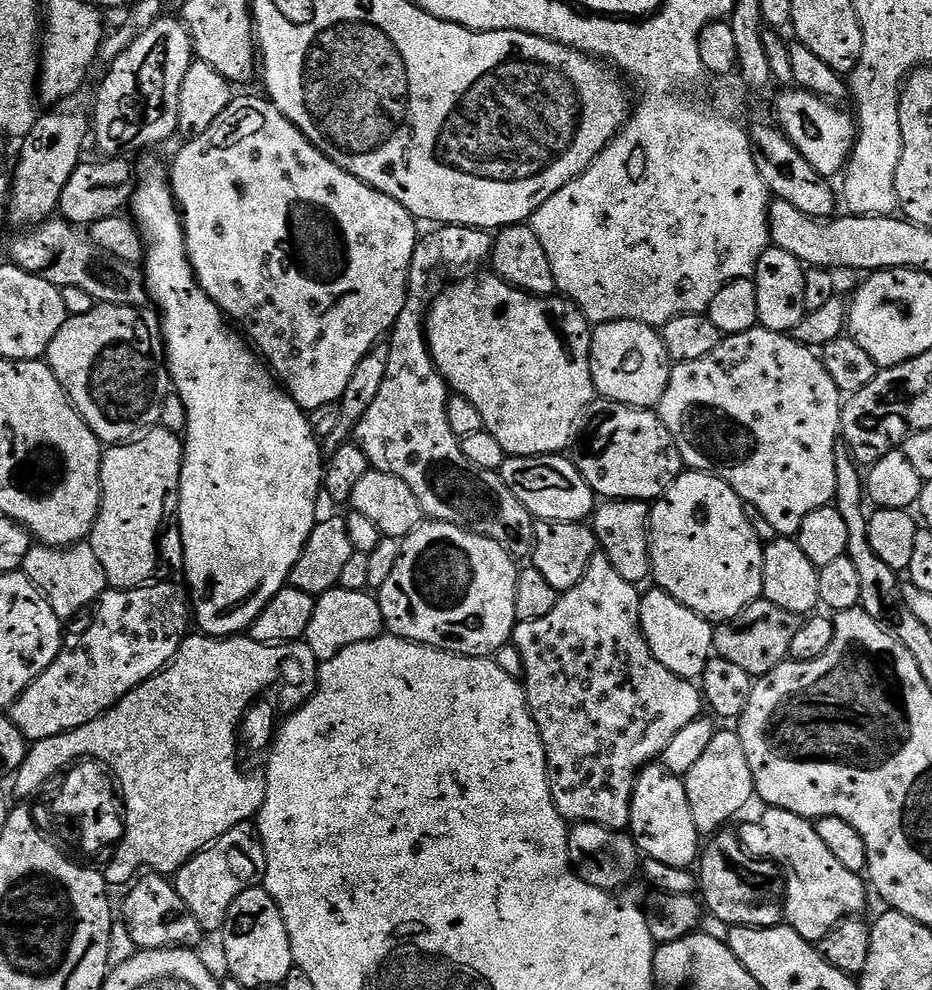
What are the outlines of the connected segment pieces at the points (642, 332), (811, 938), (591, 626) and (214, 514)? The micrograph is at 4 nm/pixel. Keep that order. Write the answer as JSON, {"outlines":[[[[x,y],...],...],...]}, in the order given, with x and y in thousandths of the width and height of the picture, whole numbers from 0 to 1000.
{"outlines":[[[[657,323],[652,327],[638,328],[635,337],[635,388],[647,403],[681,412],[703,413],[715,394],[721,374],[712,340],[701,328],[685,323]]],[[[838,816],[819,817],[812,828],[807,828],[792,843],[798,856],[812,867],[830,867],[843,882],[841,903],[841,929],[868,954],[879,955],[881,949],[900,935],[907,927],[918,927],[931,913],[933,897],[928,886],[913,881],[891,863],[891,858],[878,846],[874,831]]],[[[642,560],[633,568],[633,572],[627,583],[620,588],[620,592],[604,599],[600,608],[594,612],[594,616],[590,616],[590,620],[575,625],[574,628],[557,628],[553,636],[549,637],[547,651],[548,654],[552,653],[558,658],[558,671],[562,674],[560,690],[562,699],[567,702],[567,715],[575,727],[586,758],[588,789],[594,806],[594,814],[599,818],[599,822],[603,822],[611,830],[645,832],[651,836],[673,837],[678,830],[678,803],[688,778],[695,775],[696,772],[707,769],[712,763],[715,754],[719,754],[723,741],[727,741],[727,737],[740,733],[740,729],[745,729],[753,721],[753,715],[751,715],[751,711],[753,713],[752,696],[744,688],[733,687],[727,681],[715,677],[715,673],[710,673],[710,669],[706,669],[706,665],[702,665],[687,631],[688,601],[688,595],[683,591],[672,588],[672,584],[667,584],[667,580],[663,580],[663,576],[659,576],[655,564]]],[[[163,166],[160,170],[149,171],[148,181],[144,186],[144,193],[139,203],[141,221],[145,222],[156,243],[152,274],[155,287],[159,291],[159,298],[166,314],[172,321],[172,329],[176,336],[176,355],[180,369],[180,379],[185,381],[187,396],[198,407],[200,428],[195,437],[197,445],[197,466],[193,480],[193,500],[191,502],[191,524],[193,527],[193,546],[197,553],[197,572],[195,582],[202,585],[201,597],[204,599],[204,614],[208,619],[208,630],[221,642],[256,642],[265,639],[270,630],[285,616],[285,608],[294,604],[313,585],[313,577],[333,543],[333,539],[340,531],[339,508],[345,505],[345,490],[348,488],[349,462],[345,460],[345,448],[335,434],[332,417],[319,410],[313,401],[305,395],[295,379],[290,375],[286,367],[273,355],[271,348],[242,322],[236,310],[217,293],[210,283],[210,274],[202,260],[202,248],[197,239],[197,224],[193,211],[189,208],[189,198],[185,195],[181,179]]]]}

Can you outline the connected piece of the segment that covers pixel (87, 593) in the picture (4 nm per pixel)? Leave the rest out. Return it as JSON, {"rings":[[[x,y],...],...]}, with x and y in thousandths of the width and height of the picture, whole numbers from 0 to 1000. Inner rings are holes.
{"rings":[[[94,547],[79,549],[75,554],[54,554],[50,549],[40,548],[28,560],[24,577],[52,605],[58,620],[62,620],[67,628],[79,625],[89,614],[98,615],[118,593],[114,576],[109,576],[109,568],[105,568],[105,560],[101,560]]]}

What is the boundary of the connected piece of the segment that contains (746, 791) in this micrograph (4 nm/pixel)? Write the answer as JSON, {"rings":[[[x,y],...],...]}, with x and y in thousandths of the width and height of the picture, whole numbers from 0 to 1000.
{"rings":[[[769,738],[766,749],[749,766],[747,773],[732,785],[736,806],[740,810],[740,822],[752,846],[763,846],[774,839],[811,804],[809,782],[805,782],[805,770],[800,770],[800,758],[796,758],[793,738]]]}

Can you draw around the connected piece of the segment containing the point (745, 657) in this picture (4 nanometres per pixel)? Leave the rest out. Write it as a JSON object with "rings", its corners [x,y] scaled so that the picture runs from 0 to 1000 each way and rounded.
{"rings":[[[817,604],[800,612],[796,620],[769,629],[764,639],[764,654],[767,662],[796,673],[796,677],[814,685],[847,666],[848,648],[852,648],[852,640],[856,640],[859,629],[859,623],[848,616],[839,616],[839,612],[830,612],[830,608]]]}

